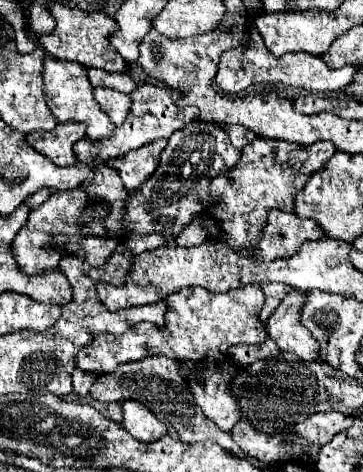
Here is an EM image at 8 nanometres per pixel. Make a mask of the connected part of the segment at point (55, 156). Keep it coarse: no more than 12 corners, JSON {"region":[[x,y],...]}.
{"region":[[80,123],[30,133],[28,143],[56,165],[78,161]]}

